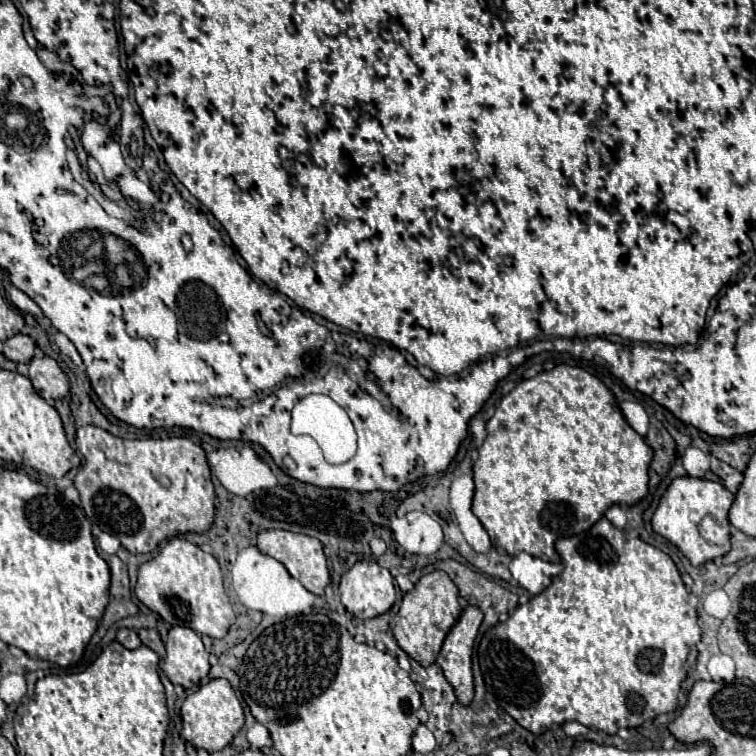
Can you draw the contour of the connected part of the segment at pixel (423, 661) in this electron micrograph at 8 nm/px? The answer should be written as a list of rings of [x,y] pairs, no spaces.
[[[435,570],[431,574],[421,576],[413,590],[403,596],[401,608],[393,620],[393,636],[401,650],[405,650],[413,660],[417,660],[421,666],[431,666],[441,650],[445,636],[457,624],[461,614],[463,606],[457,586],[445,572]]]

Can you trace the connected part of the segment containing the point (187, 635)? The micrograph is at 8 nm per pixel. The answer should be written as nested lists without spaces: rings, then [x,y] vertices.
[[[175,626],[169,630],[163,672],[173,684],[181,684],[185,690],[195,688],[203,678],[207,678],[209,652],[191,628]]]

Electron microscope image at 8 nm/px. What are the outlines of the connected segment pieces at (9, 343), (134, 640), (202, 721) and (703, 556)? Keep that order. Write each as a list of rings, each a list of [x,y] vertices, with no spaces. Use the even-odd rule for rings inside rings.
[[[15,334],[13,338],[7,338],[3,342],[3,354],[13,362],[29,364],[33,358],[33,350],[35,350],[35,342],[25,334]]]
[[[119,628],[117,630],[117,642],[123,644],[125,648],[129,648],[129,650],[135,650],[135,648],[141,646],[141,640],[139,640],[137,632],[131,630],[131,628]]]
[[[215,678],[209,684],[201,686],[197,692],[189,694],[181,706],[181,738],[185,742],[189,742],[195,748],[203,748],[207,752],[215,752],[215,750],[223,750],[227,748],[235,734],[241,730],[245,722],[243,716],[243,708],[231,688],[231,684],[223,678]]]
[[[681,476],[675,478],[665,494],[659,500],[659,506],[651,518],[651,526],[657,534],[673,542],[693,566],[701,566],[707,560],[723,556],[729,552],[729,520],[727,512],[733,504],[733,494],[723,488],[719,482],[711,482],[705,478]]]

